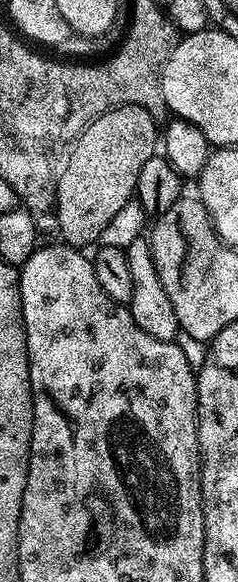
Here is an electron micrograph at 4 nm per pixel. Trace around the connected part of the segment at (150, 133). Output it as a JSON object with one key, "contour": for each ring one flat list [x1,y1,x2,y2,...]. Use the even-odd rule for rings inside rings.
{"contour":[[121,105,115,109,108,110,100,115,88,128,78,136,74,142,68,167,58,180,58,195,56,198,56,214,58,213,58,229,62,232,61,240,70,247,93,246,101,238,104,227,112,223,112,218,124,203,128,203,135,196,140,179,140,170,144,163,148,163,150,157,155,156,156,142,160,137,159,126,156,118,148,110,139,105]]}

